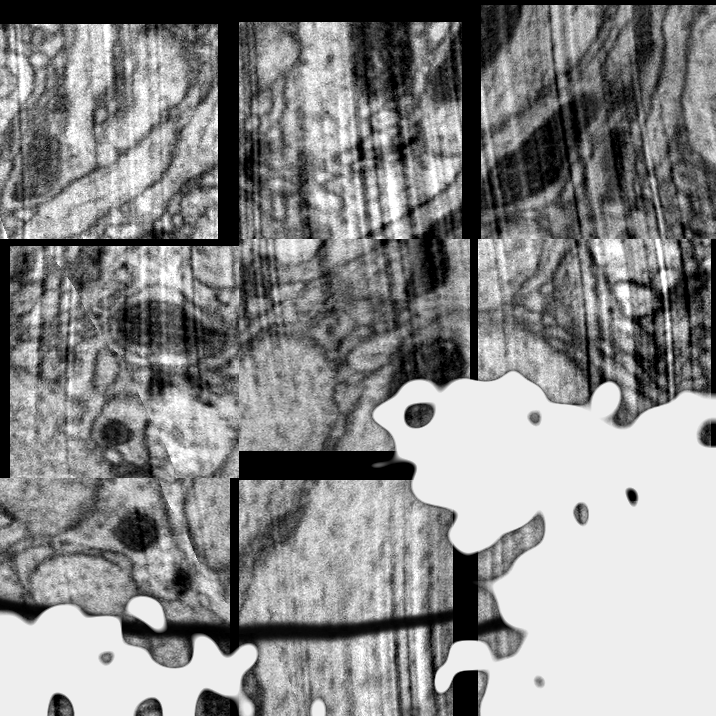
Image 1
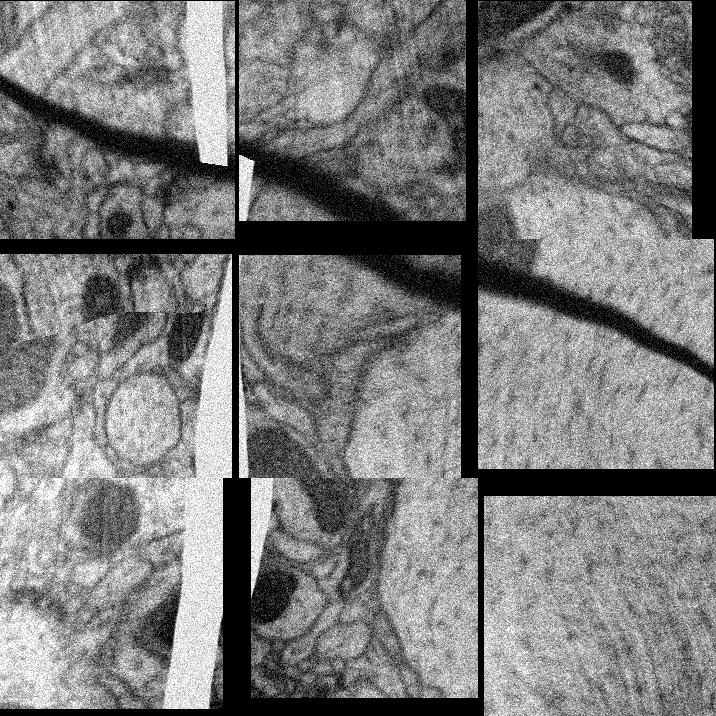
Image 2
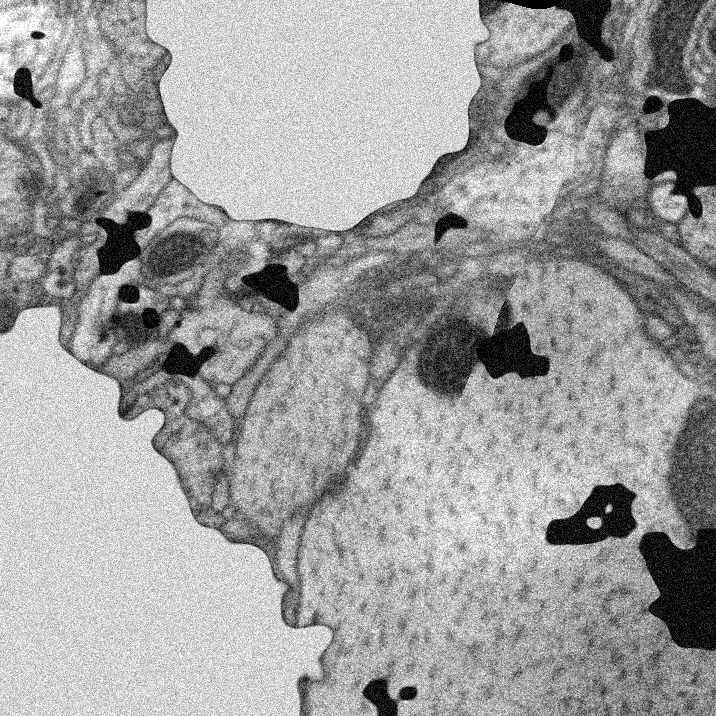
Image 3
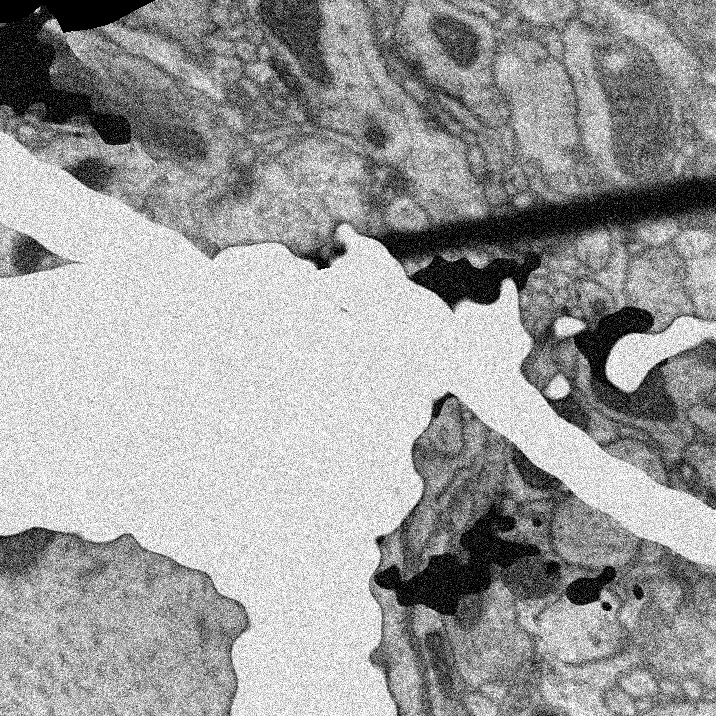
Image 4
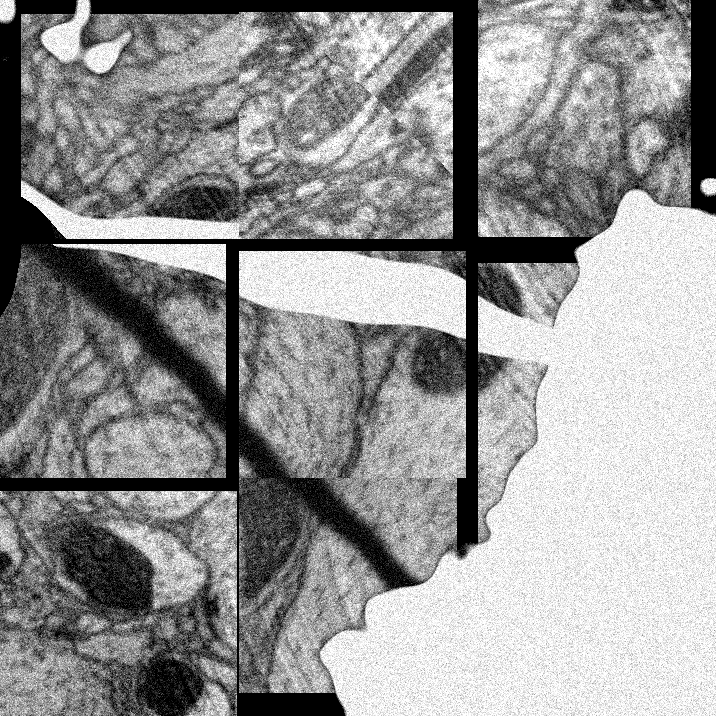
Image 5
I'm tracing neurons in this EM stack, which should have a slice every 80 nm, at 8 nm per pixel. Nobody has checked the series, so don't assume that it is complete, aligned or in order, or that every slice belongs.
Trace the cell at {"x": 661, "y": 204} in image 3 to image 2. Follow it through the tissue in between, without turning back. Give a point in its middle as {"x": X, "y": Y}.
{"x": 660, "y": 137}

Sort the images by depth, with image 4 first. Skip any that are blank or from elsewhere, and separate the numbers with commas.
4, 2, 1, 5, 3

